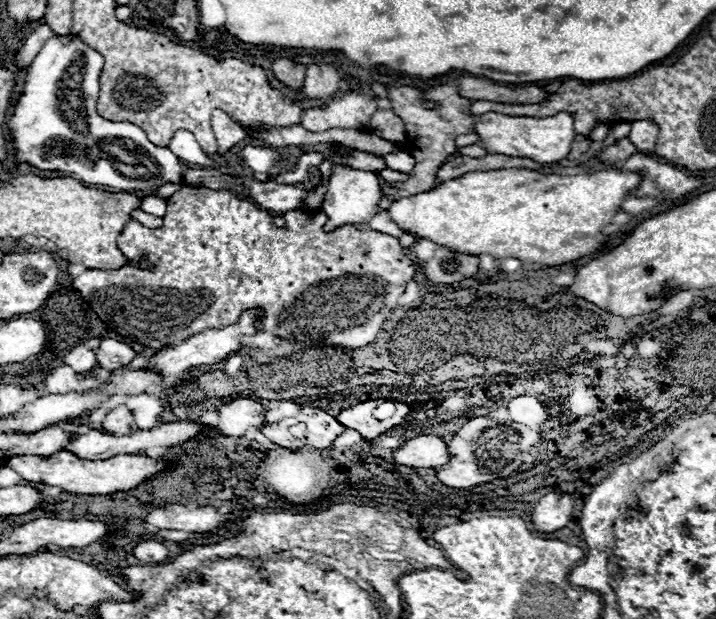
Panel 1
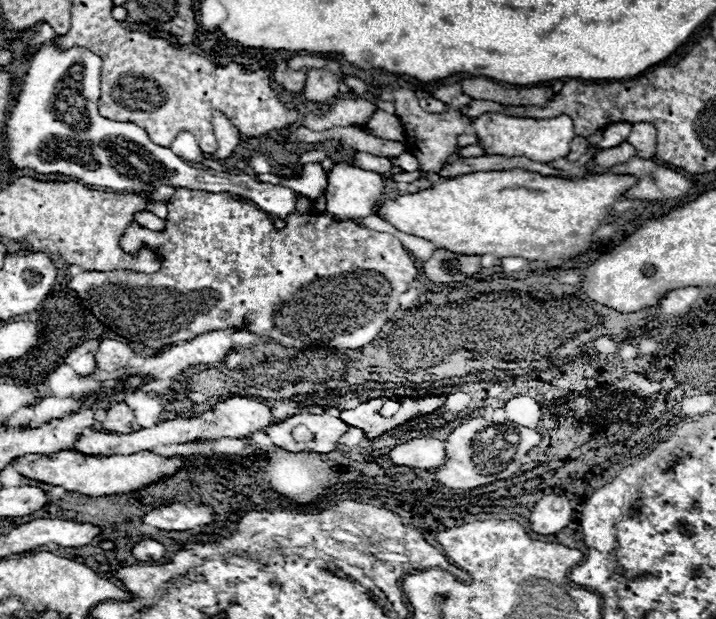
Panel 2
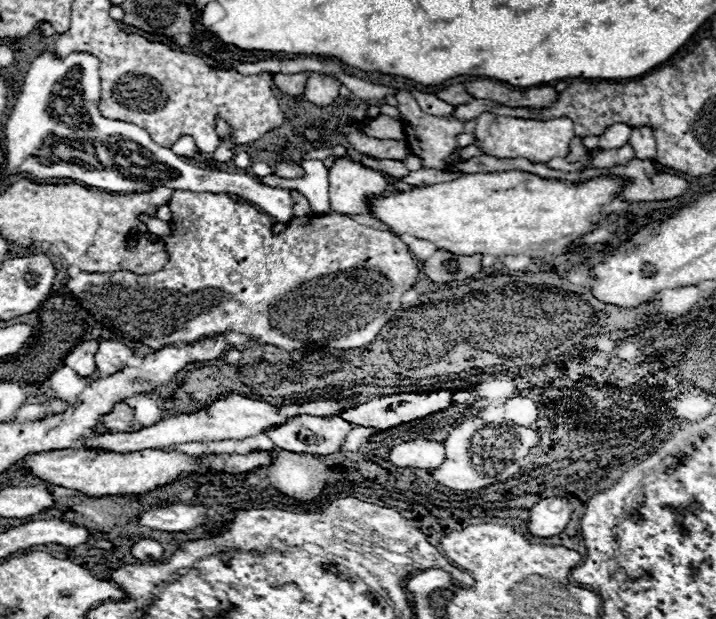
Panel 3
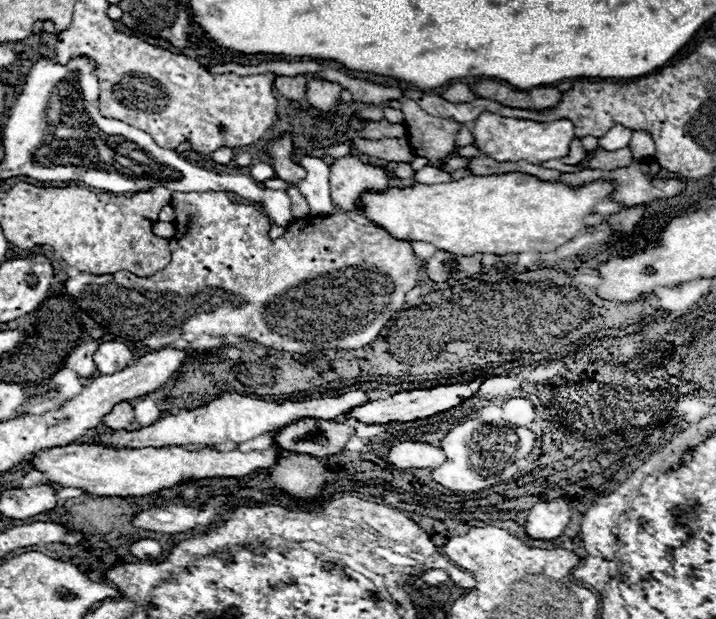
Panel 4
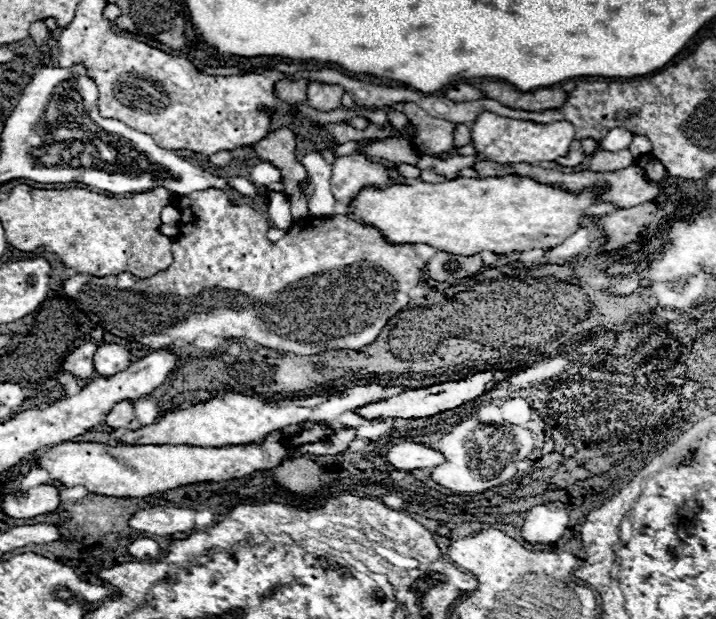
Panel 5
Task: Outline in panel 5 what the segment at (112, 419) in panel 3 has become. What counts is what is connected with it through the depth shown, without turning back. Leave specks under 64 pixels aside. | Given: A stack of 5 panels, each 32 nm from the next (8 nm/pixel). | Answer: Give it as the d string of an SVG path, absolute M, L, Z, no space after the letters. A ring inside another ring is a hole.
M128 400L124 402L118 402L104 418L106 426L110 428L128 428L128 430L136 430L140 428L140 422L136 420L136 414L134 414L134 408Z

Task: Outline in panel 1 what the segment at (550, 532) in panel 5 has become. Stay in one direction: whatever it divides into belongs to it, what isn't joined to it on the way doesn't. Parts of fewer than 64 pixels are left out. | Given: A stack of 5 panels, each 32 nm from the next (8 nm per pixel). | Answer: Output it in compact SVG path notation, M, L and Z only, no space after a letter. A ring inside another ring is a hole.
M550 492L534 504L532 524L542 532L556 532L572 518L572 498L566 492Z

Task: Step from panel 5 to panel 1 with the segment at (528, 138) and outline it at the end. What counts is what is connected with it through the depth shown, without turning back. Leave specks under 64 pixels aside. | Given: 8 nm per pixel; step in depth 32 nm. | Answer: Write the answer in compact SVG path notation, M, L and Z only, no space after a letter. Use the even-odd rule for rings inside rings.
M486 112L480 116L480 122L474 126L476 134L480 136L480 144L494 154L504 154L512 158L528 158L532 162L550 164L564 160L570 154L572 140L576 136L572 118L566 112L546 116L546 118L532 118L532 116L504 116L496 112Z

